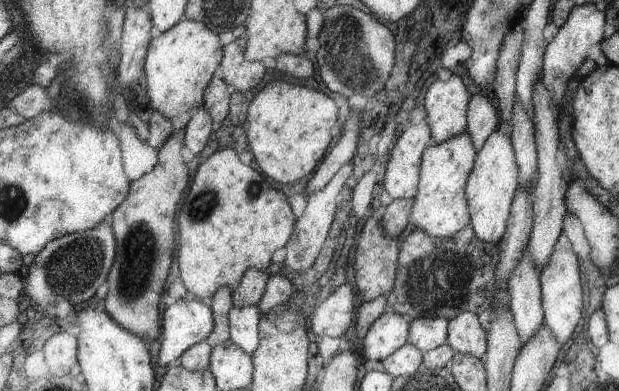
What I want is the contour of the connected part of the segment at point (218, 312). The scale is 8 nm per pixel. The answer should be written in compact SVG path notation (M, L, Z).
M221 288L215 296L211 296L209 304L213 308L213 334L207 342L215 348L231 340L231 312L235 308L233 288Z

